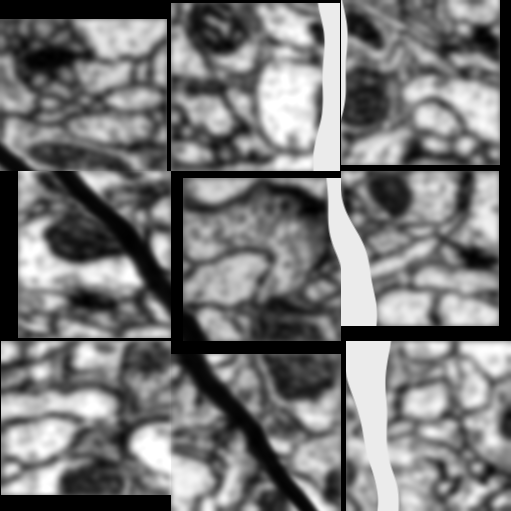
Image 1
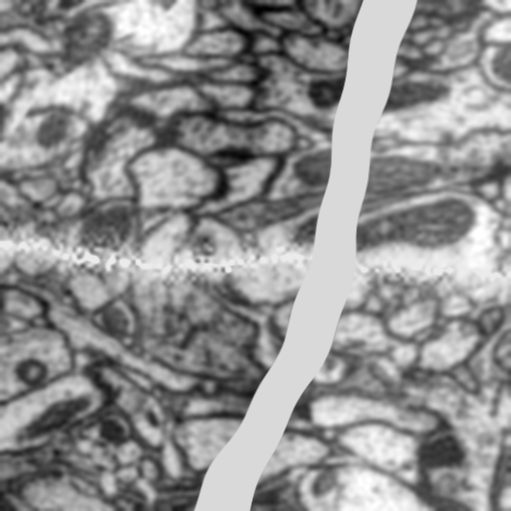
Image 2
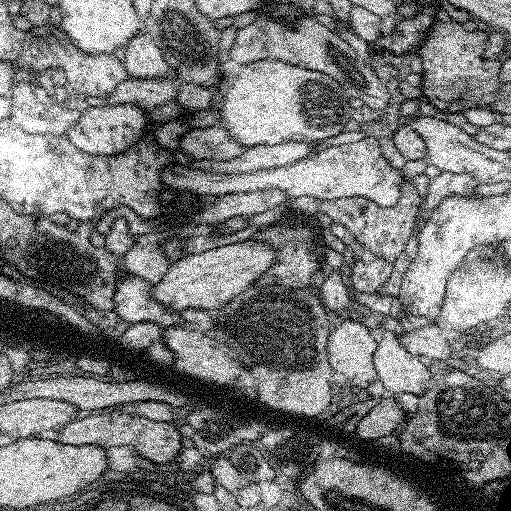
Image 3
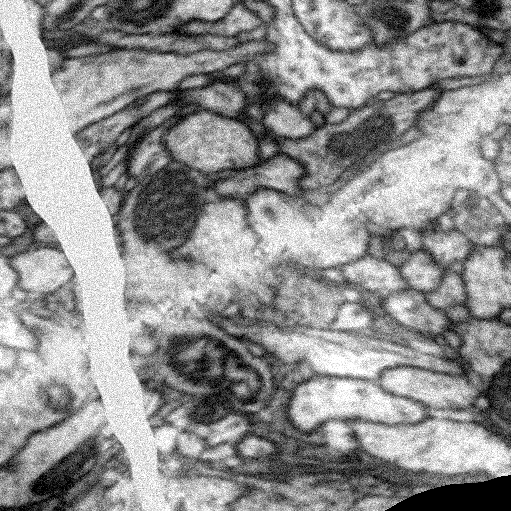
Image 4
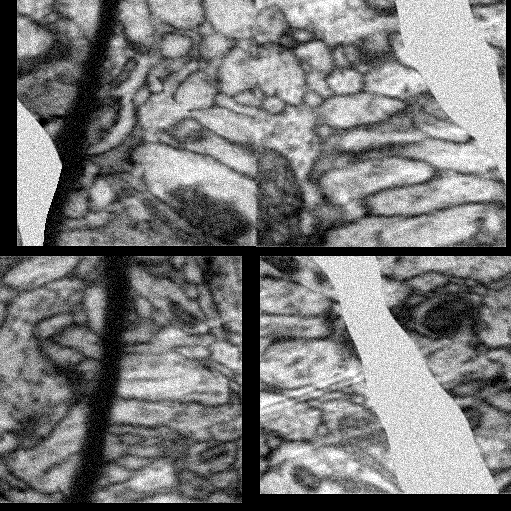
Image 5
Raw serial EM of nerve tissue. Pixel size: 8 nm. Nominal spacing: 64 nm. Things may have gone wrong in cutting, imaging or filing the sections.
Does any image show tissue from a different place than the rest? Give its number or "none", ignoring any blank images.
none

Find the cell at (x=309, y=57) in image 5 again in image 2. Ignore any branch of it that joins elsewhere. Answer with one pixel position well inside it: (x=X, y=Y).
(x=452, y=306)

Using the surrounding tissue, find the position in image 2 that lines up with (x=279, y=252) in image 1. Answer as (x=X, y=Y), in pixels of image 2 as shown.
(x=133, y=156)

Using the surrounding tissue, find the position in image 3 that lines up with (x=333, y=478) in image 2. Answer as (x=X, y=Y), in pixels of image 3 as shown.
(x=60, y=452)

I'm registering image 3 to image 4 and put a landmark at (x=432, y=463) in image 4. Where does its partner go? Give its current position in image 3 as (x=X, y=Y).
(x=44, y=488)

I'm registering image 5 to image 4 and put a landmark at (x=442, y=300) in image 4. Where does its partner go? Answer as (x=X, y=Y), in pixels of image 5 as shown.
(x=327, y=95)

